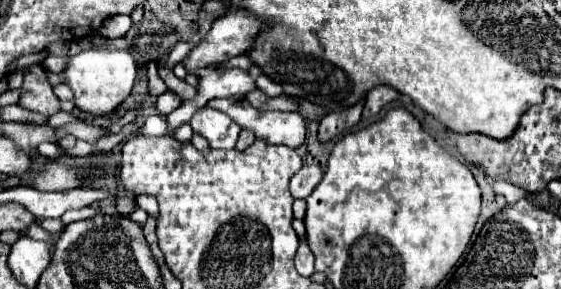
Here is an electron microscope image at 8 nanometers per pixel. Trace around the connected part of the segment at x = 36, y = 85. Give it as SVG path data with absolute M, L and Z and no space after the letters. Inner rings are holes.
M39 65L25 75L23 85L21 85L21 97L19 97L17 105L25 107L29 111L43 113L47 117L61 109L59 99L53 93L53 85L49 83L45 71Z

